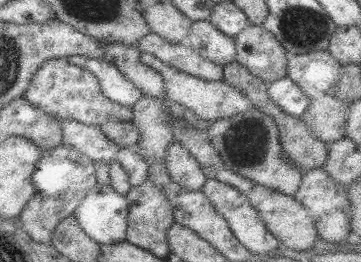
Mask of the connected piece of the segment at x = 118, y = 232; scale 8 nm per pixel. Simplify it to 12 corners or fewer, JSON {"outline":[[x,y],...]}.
{"outline":[[93,184],[73,210],[97,244],[125,240],[126,196]]}

